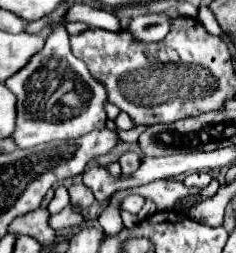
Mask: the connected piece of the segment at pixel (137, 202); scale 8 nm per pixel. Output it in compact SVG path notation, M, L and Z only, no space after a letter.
M126 196L120 206L122 206L124 210L132 212L132 214L138 214L140 208L144 206L144 198L142 198L142 196Z

